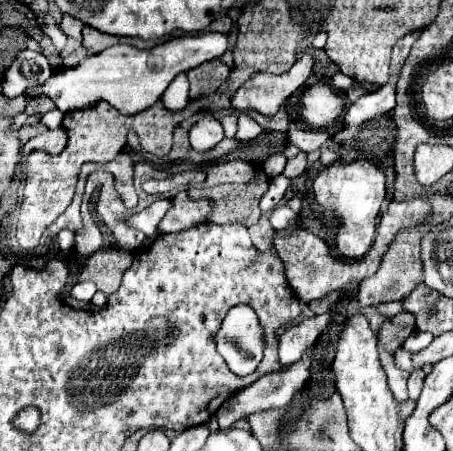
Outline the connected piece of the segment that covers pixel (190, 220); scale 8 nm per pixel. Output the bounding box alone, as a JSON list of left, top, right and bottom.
[161,191,211,233]

